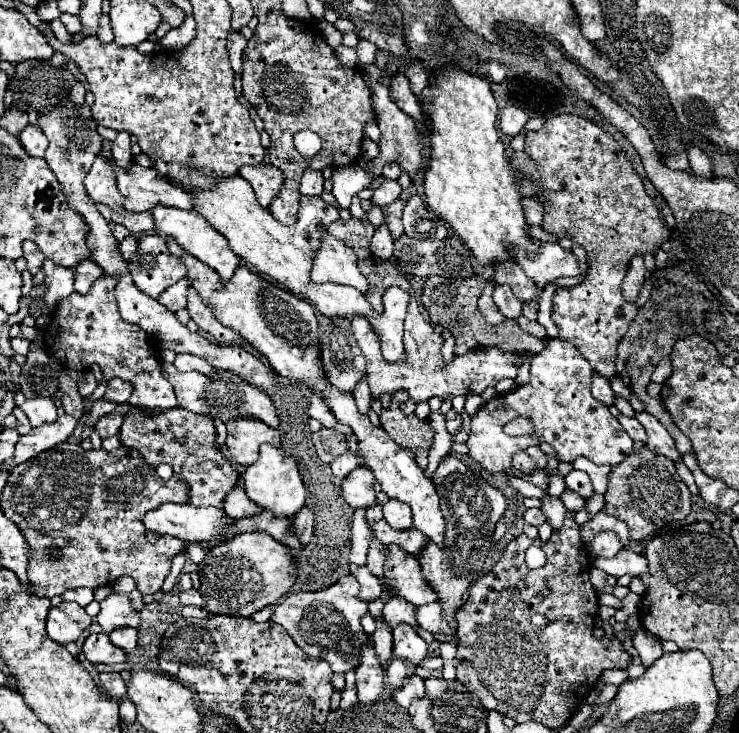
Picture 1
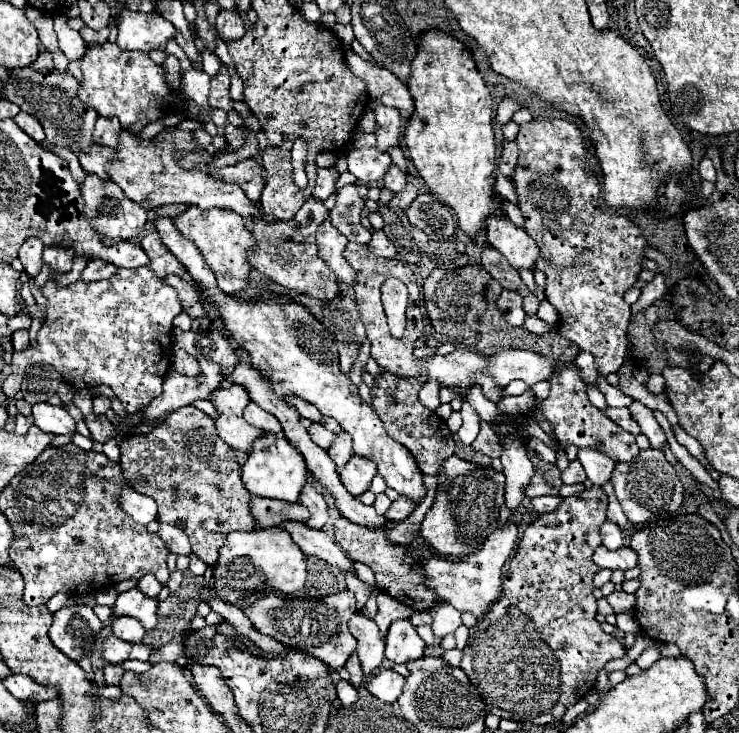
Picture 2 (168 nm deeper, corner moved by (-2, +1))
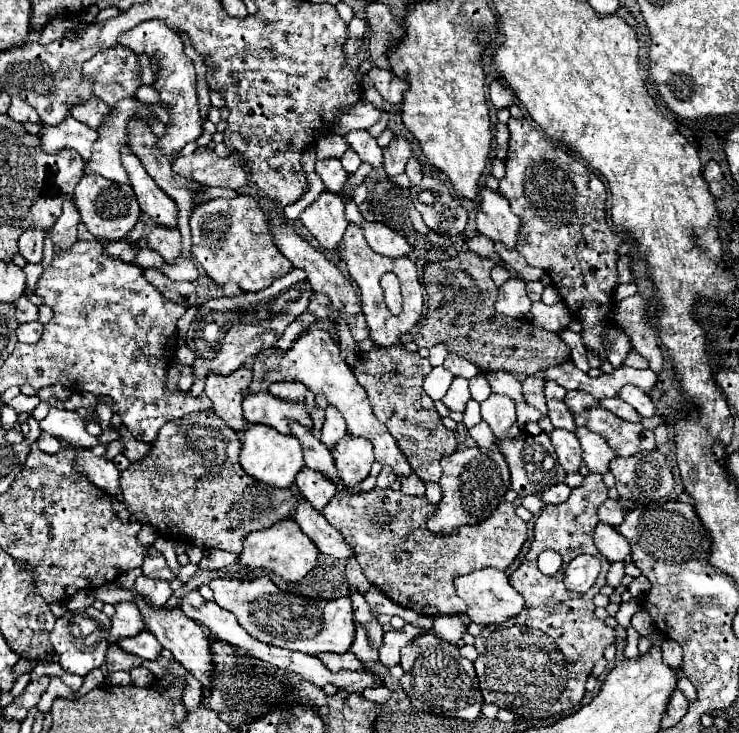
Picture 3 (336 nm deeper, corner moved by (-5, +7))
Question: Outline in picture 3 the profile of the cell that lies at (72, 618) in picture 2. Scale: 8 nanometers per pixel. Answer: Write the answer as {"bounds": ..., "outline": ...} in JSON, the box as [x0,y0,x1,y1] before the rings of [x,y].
{"bounds":[49,607,111,675],"outline":[[[93,607],[81,611],[67,611],[63,617],[59,617],[55,621],[55,629],[49,635],[59,665],[75,675],[87,675],[91,669],[101,667],[101,663],[105,661],[105,651],[109,647],[109,625],[111,619]]]}

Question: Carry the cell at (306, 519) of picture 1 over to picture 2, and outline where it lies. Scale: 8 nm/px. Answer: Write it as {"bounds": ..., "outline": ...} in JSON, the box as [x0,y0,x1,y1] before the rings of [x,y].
{"bounds":[298,481,330,527],"outline":[[[306,481],[306,485],[302,487],[298,503],[308,507],[312,517],[318,519],[316,525],[324,527],[328,523],[328,517],[330,517],[330,513],[328,513],[330,511],[330,499],[320,491],[320,487],[316,487],[314,481]]]}

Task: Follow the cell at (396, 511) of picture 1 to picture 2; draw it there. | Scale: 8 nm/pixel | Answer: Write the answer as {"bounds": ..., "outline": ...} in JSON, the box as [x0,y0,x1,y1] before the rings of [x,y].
{"bounds":[386,495,416,521],"outline":[[[398,495],[398,499],[392,501],[392,507],[386,511],[386,517],[388,517],[390,521],[402,521],[402,519],[406,519],[414,509],[416,509],[416,503],[414,503],[412,499],[408,499],[408,497],[404,497],[404,495]]]}

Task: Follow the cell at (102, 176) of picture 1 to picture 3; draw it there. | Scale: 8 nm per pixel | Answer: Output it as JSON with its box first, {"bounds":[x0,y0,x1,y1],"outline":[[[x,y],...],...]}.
{"bounds":[75,175,141,241],"outline":[[[83,175],[79,185],[75,187],[75,205],[79,209],[81,221],[87,225],[87,229],[97,237],[97,239],[107,239],[115,241],[127,235],[139,221],[141,209],[135,193],[131,191],[129,185],[119,185],[115,181],[109,181],[101,175]]]}

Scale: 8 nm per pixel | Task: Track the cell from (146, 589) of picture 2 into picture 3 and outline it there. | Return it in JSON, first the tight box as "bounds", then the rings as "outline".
{"bounds":[141,547,175,581],"outline":[[[149,547],[149,551],[151,551],[151,557],[145,559],[145,563],[143,563],[143,567],[141,567],[141,569],[143,569],[143,575],[149,577],[149,579],[165,579],[165,581],[175,579],[175,575],[173,575],[171,569],[167,567],[165,557],[163,557],[161,553],[157,553],[155,547]]]}

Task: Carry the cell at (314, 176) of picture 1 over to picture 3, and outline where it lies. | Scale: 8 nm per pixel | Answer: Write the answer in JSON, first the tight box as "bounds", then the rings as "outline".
{"bounds":[315,159,347,193],"outline":[[[327,159],[327,161],[317,161],[315,163],[315,173],[323,179],[325,189],[329,193],[339,193],[345,187],[347,181],[347,171],[341,167],[339,159]]]}

